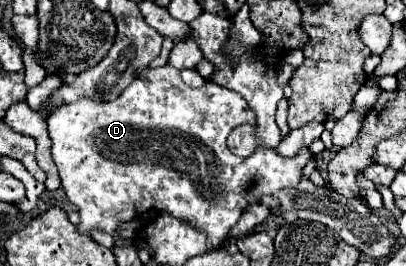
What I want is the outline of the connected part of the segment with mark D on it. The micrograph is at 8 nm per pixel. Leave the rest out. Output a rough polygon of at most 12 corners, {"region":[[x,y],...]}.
{"region":[[168,64],[46,122],[76,230],[156,210],[218,250],[314,156],[226,136],[238,92]]}

